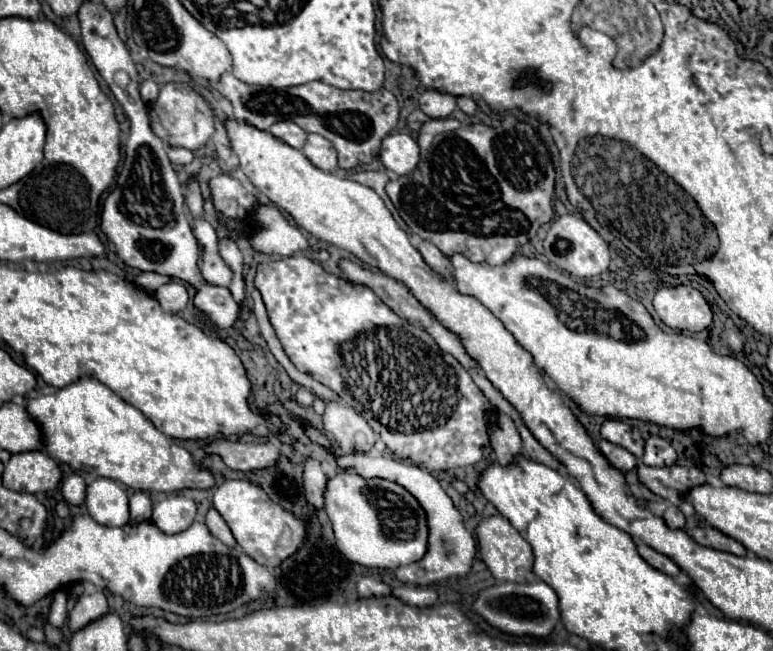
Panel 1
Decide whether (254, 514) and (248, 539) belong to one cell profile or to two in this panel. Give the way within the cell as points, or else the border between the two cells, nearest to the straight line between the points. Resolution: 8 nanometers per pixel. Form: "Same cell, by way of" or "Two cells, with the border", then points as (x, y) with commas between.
Same cell, by way of (242, 526)

